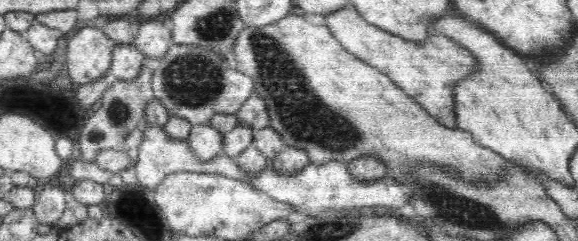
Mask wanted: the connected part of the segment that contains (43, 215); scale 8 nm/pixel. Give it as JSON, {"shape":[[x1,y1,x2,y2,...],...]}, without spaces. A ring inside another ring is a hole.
{"shape":[[48,185,48,188,41,190,33,206,38,224,56,225,70,197,71,192,60,186]]}

